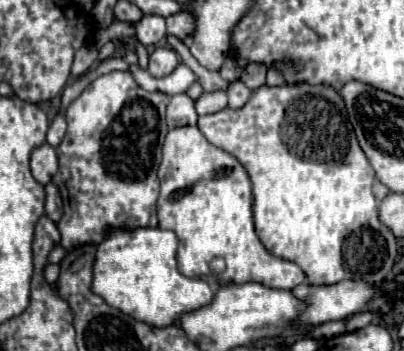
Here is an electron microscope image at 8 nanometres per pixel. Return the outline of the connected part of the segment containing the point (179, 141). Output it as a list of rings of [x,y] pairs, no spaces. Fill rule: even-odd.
[[[176,127],[170,129],[164,141],[164,157],[162,165],[158,169],[158,177],[162,181],[162,189],[156,201],[156,213],[158,213],[158,227],[160,229],[170,229],[178,237],[178,271],[186,277],[200,277],[206,281],[214,281],[218,285],[228,285],[228,283],[260,283],[270,289],[294,289],[296,285],[306,281],[304,271],[292,263],[284,261],[280,257],[274,257],[264,249],[260,239],[255,232],[252,205],[252,183],[242,167],[242,163],[230,155],[228,151],[212,145],[198,127]],[[214,257],[224,257],[226,259],[226,271],[220,275],[212,275],[208,263]]]

